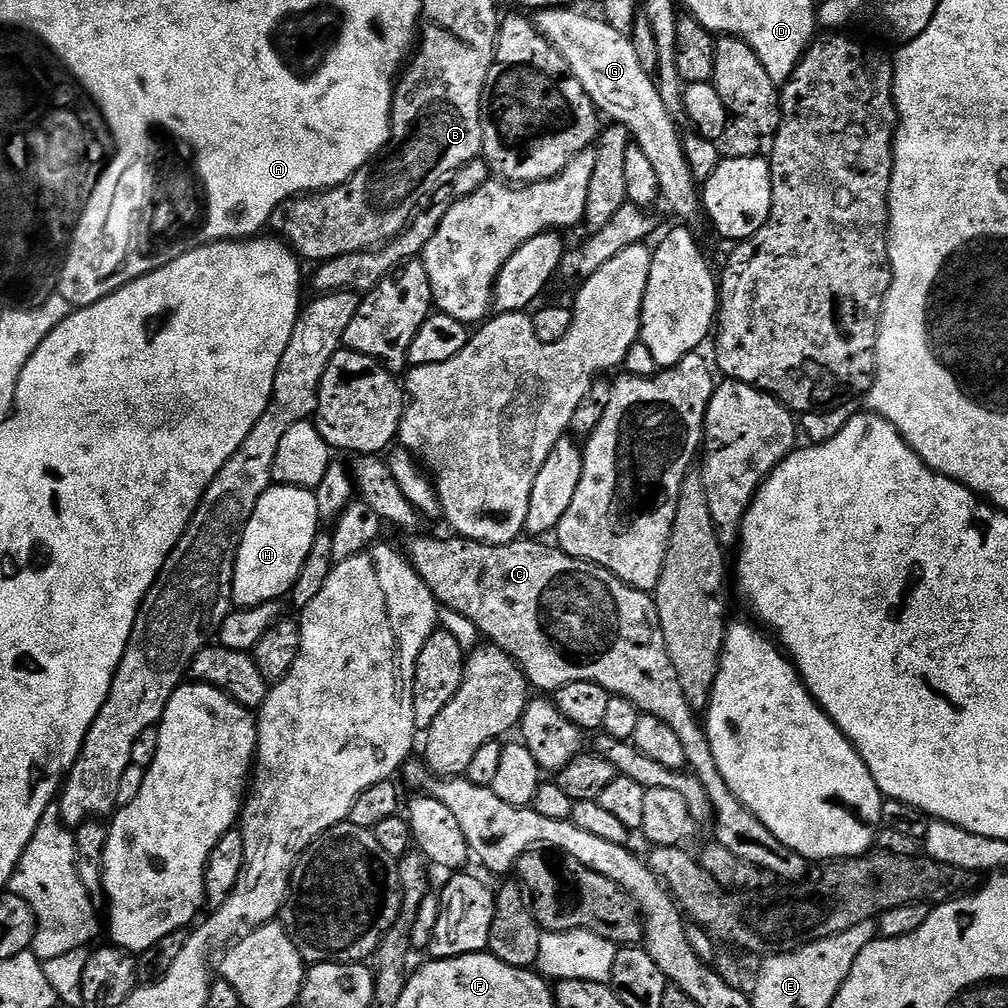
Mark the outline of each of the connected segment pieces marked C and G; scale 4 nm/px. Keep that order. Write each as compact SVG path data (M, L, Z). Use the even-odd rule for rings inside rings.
M416 536L412 540L412 549L407 549L406 555L416 568L416 572L432 587L432 591L436 594L436 599L445 609L453 608L456 612L461 612L468 620L473 620L482 631L485 632L487 639L491 643L496 644L503 652L508 652L516 659L520 669L528 677L529 685L533 689L539 690L544 694L555 693L557 688L566 686L570 682L578 682L579 680L595 680L596 683L607 688L613 694L629 697L637 706L639 706L641 713L651 714L653 716L661 716L667 720L669 724L675 728L676 733L682 738L682 746L686 750L688 759L686 761L687 767L693 768L701 782L704 783L704 788L708 791L708 798L712 802L713 808L716 810L716 824L724 831L723 839L728 842L737 840L740 845L735 845L734 850L746 862L757 864L759 868L764 869L765 873L776 876L785 876L785 881L792 882L797 878L803 877L809 871L809 861L805 860L802 854L798 854L790 846L786 846L778 839L774 833L763 822L761 822L754 813L749 812L744 807L743 802L736 797L730 790L730 786L726 782L726 778L722 778L722 774L718 770L718 762L712 753L712 747L708 741L708 733L705 725L696 717L696 712L693 701L690 699L688 689L685 688L683 681L680 680L680 674L674 662L668 653L668 643L666 642L666 634L662 632L662 622L660 621L660 612L656 608L655 599L649 593L642 591L641 588L636 588L633 584L627 584L621 576L615 576L609 568L603 568L599 562L591 560L580 560L577 556L571 556L565 552L560 551L559 547L552 548L548 542L541 542L536 538L517 538L510 544L483 544L477 540L465 540L463 538L451 538L452 540L439 540L436 536Z
M567 6L545 8L539 16L540 31L576 71L576 77L583 82L592 101L598 106L604 107L605 104L613 116L611 119L624 125L634 137L635 147L650 158L658 174L661 197L665 201L668 199L669 206L678 215L685 216L689 225L696 226L700 216L702 220L702 196L684 153L682 132L676 129L678 120L667 109L653 73L642 66L631 39L616 25L608 23L607 19L599 15L587 16Z

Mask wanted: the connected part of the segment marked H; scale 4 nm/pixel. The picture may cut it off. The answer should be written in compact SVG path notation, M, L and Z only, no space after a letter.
M276 484L268 488L262 498L258 498L258 506L250 518L244 531L244 537L236 559L236 573L232 583L233 601L241 608L258 606L271 600L280 600L291 593L298 582L298 574L302 574L302 566L314 546L316 537L321 535L320 504L316 500L315 491L307 488L296 488L292 484Z

